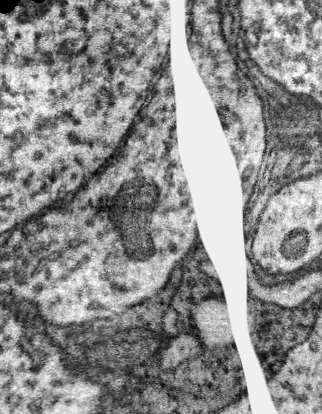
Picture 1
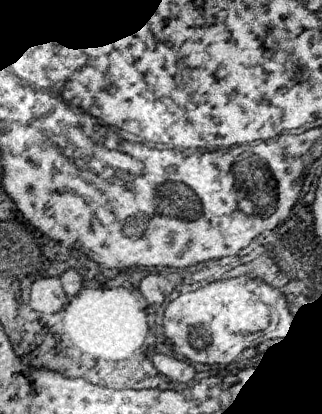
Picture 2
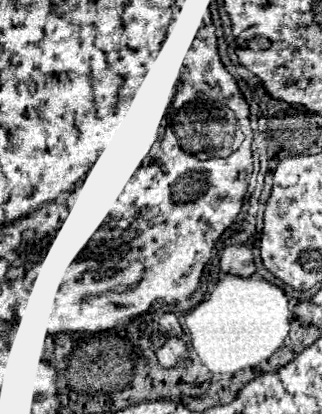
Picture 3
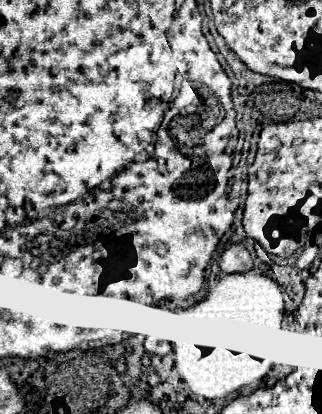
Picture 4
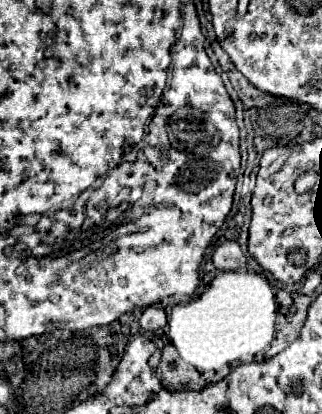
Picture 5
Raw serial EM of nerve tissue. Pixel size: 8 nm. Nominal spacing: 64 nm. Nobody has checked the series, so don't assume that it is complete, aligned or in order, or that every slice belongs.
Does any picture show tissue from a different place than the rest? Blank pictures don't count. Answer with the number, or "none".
none

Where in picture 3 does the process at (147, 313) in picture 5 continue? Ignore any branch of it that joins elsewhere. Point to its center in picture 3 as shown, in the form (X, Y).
(169, 325)

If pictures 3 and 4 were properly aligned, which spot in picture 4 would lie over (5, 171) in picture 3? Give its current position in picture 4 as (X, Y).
(22, 172)

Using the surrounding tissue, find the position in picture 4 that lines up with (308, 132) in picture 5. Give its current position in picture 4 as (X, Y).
(304, 108)

